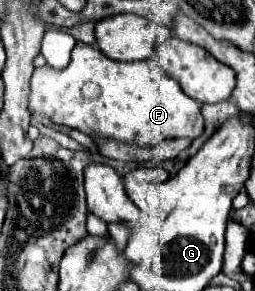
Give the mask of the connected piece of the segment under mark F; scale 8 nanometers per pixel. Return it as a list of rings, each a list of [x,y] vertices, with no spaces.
[[[78,42],[66,68],[36,68],[30,80],[30,114],[48,116],[54,124],[66,124],[88,136],[108,136],[138,146],[154,146],[166,138],[196,138],[204,120],[200,104],[188,98],[176,80],[148,60],[114,62],[100,48]]]

